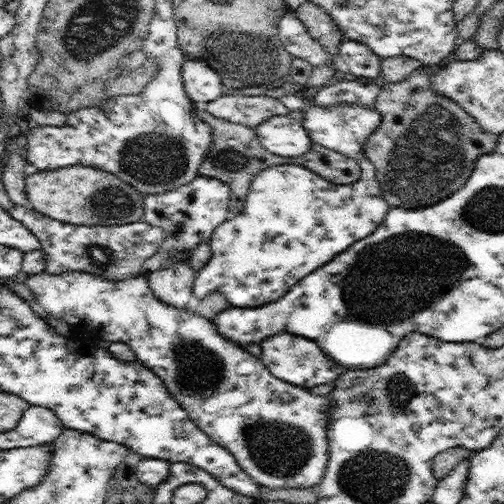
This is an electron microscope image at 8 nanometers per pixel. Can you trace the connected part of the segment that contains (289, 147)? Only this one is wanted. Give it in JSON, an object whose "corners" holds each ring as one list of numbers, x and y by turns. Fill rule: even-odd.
{"corners":[[287,115,271,116,255,131,266,150,290,159,304,154,312,142,301,121,290,119]]}

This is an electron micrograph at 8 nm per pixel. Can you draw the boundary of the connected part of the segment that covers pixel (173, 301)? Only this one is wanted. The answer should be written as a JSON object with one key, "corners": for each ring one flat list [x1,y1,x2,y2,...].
{"corners":[[180,261,170,268,149,273,148,286,168,306,184,310,193,297,196,276,188,261]]}

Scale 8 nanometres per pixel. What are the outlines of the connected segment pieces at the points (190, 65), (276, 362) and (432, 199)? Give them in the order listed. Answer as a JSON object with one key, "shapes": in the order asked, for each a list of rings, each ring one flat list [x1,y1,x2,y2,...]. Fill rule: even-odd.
{"shapes":[[[199,58,185,60,181,74,187,95,201,105,216,100,226,92,218,73,208,68,204,60]],[[282,332,282,334,274,334,274,336,264,338,264,342,260,346,262,353,259,359,264,363,264,366,276,378,285,380,287,383,310,389,317,384,335,381,342,374,342,370,336,370,334,361,325,355,316,342,304,338,304,336]],[[422,69,412,71,404,80,385,83,375,100,375,109,381,114,381,123,365,140,363,151,374,163,381,195,391,207,418,210,452,196,466,184,478,157,496,148,497,135,486,132,451,98,438,94,431,87,430,75]]]}

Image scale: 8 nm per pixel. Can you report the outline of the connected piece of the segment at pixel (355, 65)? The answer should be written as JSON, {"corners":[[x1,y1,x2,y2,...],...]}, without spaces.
{"corners":[[344,38,339,48,348,72,358,78,373,79,381,74,381,58,364,43]]}

